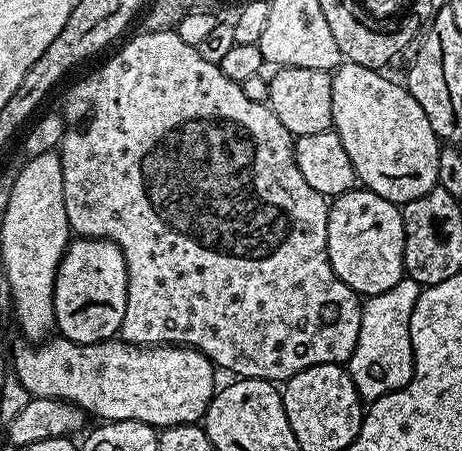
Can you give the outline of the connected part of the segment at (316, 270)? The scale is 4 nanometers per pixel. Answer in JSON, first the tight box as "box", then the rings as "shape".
{"box":[58,29,362,383],"shape":[[[166,29],[154,30],[152,32],[140,31],[137,37],[130,38],[101,69],[96,69],[89,77],[82,78],[69,91],[68,98],[65,99],[64,105],[62,104],[62,114],[67,129],[64,131],[64,137],[60,140],[58,152],[60,162],[62,163],[62,187],[64,188],[66,219],[68,220],[69,230],[77,238],[102,237],[106,241],[113,241],[120,248],[122,255],[126,259],[126,267],[128,268],[128,298],[126,299],[126,315],[122,319],[122,327],[118,334],[119,340],[127,341],[129,345],[141,347],[151,347],[153,345],[183,345],[191,347],[205,353],[212,360],[212,364],[221,370],[229,369],[232,375],[235,375],[237,378],[253,377],[254,379],[262,379],[263,381],[273,383],[288,381],[294,375],[298,375],[298,371],[302,371],[306,367],[314,367],[322,363],[344,365],[351,359],[354,355],[354,347],[358,343],[362,301],[349,285],[342,283],[342,279],[336,277],[336,273],[332,270],[332,264],[328,262],[328,207],[330,201],[329,198],[323,197],[318,191],[314,191],[314,187],[310,187],[310,183],[306,183],[306,179],[302,179],[302,171],[298,171],[298,163],[296,162],[294,138],[291,133],[286,131],[286,127],[282,127],[282,123],[278,123],[278,115],[274,115],[267,104],[254,103],[250,99],[246,99],[246,91],[242,91],[239,81],[226,79],[226,75],[222,75],[219,64],[202,59],[197,46],[190,43],[182,43],[182,39],[175,31]]]}

